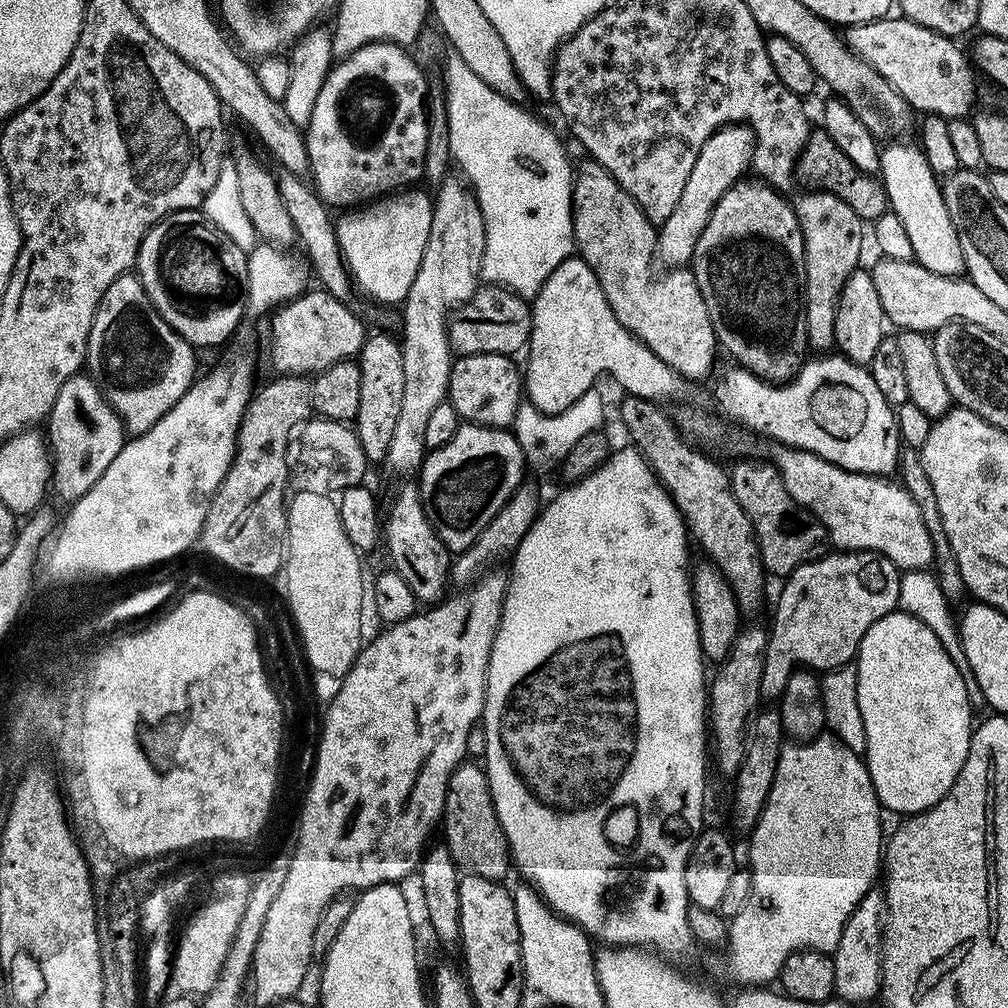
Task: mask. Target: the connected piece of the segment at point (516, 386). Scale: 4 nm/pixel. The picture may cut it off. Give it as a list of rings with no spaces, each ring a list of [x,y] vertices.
[[[474,354],[453,359],[446,400],[454,406],[461,421],[481,424],[483,428],[502,429],[513,423],[524,392],[522,368],[514,361],[512,356],[502,354]]]

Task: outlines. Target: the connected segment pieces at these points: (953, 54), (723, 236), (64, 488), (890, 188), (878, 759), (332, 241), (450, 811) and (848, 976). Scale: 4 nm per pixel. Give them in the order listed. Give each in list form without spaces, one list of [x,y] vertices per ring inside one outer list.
[[[892,19],[851,25],[846,32],[846,43],[852,53],[874,66],[917,113],[942,116],[947,121],[967,117],[976,100],[976,80],[965,49],[963,52],[951,36],[918,26],[912,20]]]
[[[748,179],[730,185],[714,206],[694,246],[690,271],[698,282],[698,290],[702,290],[702,302],[706,302],[717,345],[723,351],[725,348],[739,367],[759,380],[787,384],[799,372],[808,348],[804,233],[800,231],[795,207],[789,201],[787,204],[777,189]]]
[[[87,374],[72,376],[58,390],[58,398],[46,417],[46,444],[50,449],[50,488],[67,502],[75,502],[106,474],[106,466],[118,458],[126,443],[120,416],[108,405],[95,380]]]
[[[892,142],[880,153],[879,179],[888,196],[890,211],[898,214],[902,227],[914,246],[914,259],[926,270],[942,276],[957,276],[964,272],[964,255],[950,214],[946,210],[944,193],[938,177],[924,156],[924,149],[912,144]]]
[[[899,610],[879,618],[866,630],[856,651],[854,667],[858,710],[864,727],[862,756],[868,765],[876,798],[887,811],[889,808],[892,812],[904,812],[900,814],[925,812],[946,798],[968,757],[974,731],[972,708],[968,705],[969,681],[942,648],[933,630]]]
[[[281,171],[279,173],[278,185],[280,188],[280,197],[286,206],[286,214],[290,214],[290,222],[296,231],[295,239],[298,241],[298,244],[300,240],[301,246],[304,247],[304,252],[308,255],[309,260],[307,260],[307,263],[310,265],[310,268],[310,263],[312,263],[312,268],[316,271],[317,278],[320,279],[319,287],[323,289],[323,291],[329,292],[334,298],[347,301],[349,299],[348,295],[354,292],[354,285],[352,283],[352,277],[348,275],[348,266],[344,262],[344,255],[341,254],[340,247],[338,246],[333,217],[328,217],[329,209],[325,206],[320,197],[313,194],[309,189],[308,193],[300,184],[303,183],[301,183],[297,177],[290,175],[289,172]]]
[[[465,762],[454,770],[448,783],[449,792],[444,803],[443,843],[447,845],[453,862],[461,873],[486,880],[503,881],[510,872],[508,840],[504,837],[492,795],[488,789],[488,773],[479,763]]]
[[[883,891],[867,892],[850,914],[850,918],[842,930],[842,938],[838,938],[838,946],[830,953],[834,966],[835,995],[845,1005],[864,1004],[867,1000],[875,1001],[879,997],[882,923],[885,918]]]

